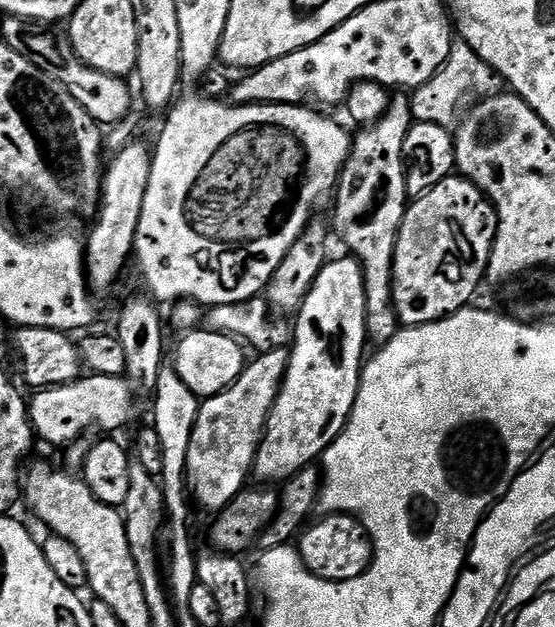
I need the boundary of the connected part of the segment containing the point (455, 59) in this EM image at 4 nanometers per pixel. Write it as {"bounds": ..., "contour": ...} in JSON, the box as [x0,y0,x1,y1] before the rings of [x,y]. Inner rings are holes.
{"bounds":[411,38,503,126],"contour":[[[457,38],[452,41],[450,54],[445,64],[445,75],[436,75],[425,85],[419,86],[411,96],[412,119],[415,122],[437,123],[439,126],[454,123],[457,104],[467,100],[481,100],[498,93],[503,86],[502,78],[487,62],[481,60],[479,54],[473,52],[466,41]],[[453,120],[453,121],[452,121]]]}

